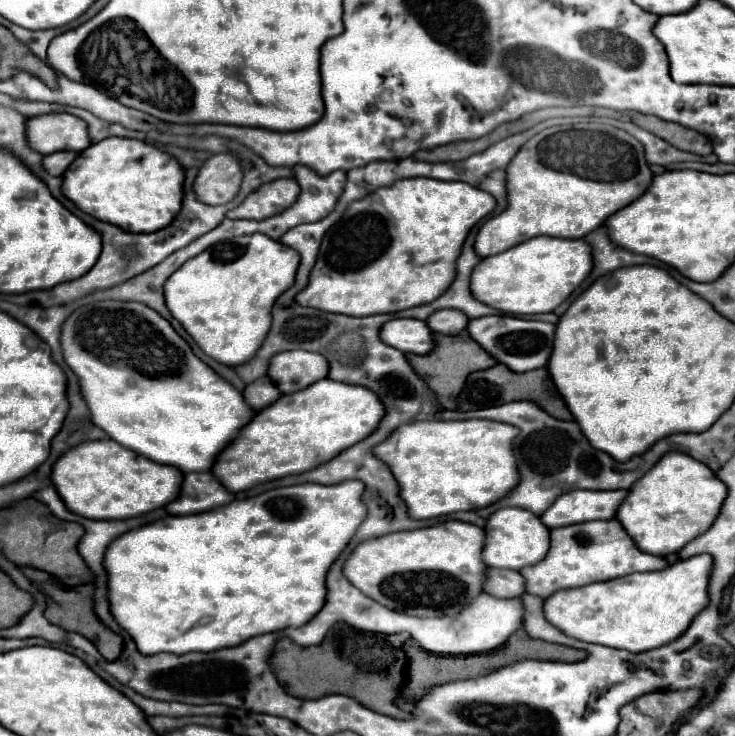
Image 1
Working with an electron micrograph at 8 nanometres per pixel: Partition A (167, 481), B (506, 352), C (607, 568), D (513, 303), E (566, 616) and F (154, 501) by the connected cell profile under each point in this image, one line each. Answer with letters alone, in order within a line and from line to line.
A F
B
C
D
E

